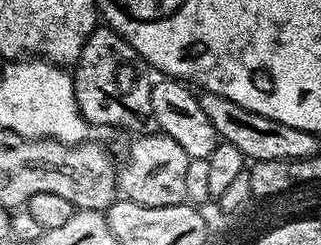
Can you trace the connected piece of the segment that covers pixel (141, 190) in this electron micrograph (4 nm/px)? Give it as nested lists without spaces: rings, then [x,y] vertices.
[[[161,131],[139,134],[132,140],[117,172],[119,192],[132,203],[147,208],[166,208],[187,202],[186,170],[190,158],[182,145]]]

